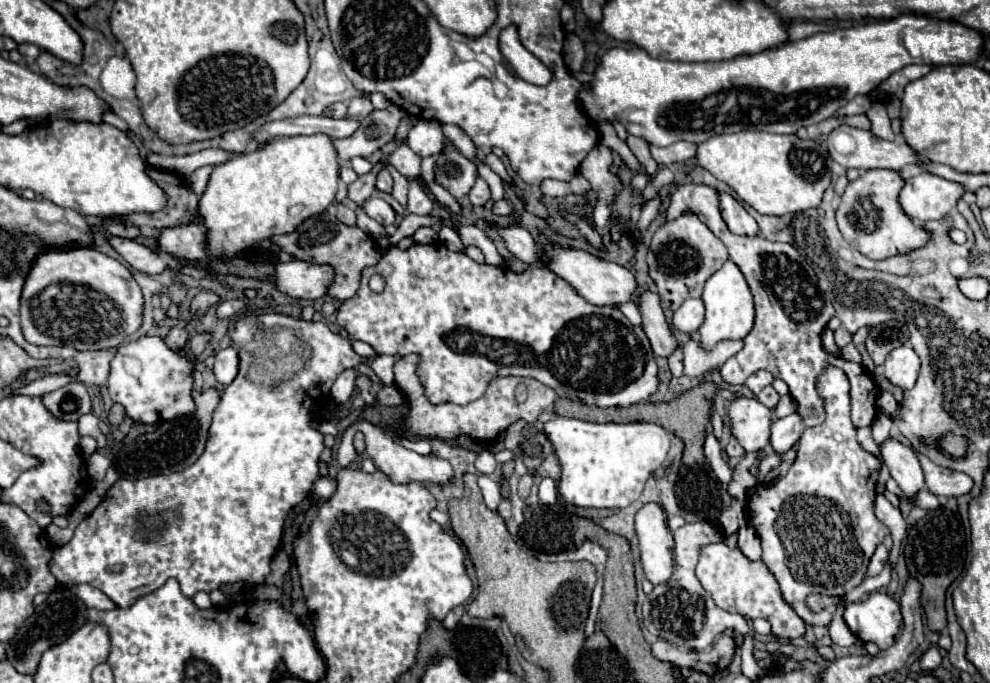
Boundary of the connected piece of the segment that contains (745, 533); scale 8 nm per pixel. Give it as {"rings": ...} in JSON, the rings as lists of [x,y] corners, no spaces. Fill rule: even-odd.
{"rings":[[[750,523],[742,525],[740,531],[738,531],[738,547],[742,549],[742,553],[752,559],[752,561],[758,561],[760,555],[762,555],[762,549],[760,549],[760,539],[756,537],[756,531],[752,529]]]}

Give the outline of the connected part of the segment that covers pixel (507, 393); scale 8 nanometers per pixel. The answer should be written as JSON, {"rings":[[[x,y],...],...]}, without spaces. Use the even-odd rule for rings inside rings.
{"rings":[[[406,355],[396,359],[394,383],[400,391],[404,391],[410,405],[410,411],[402,421],[402,427],[418,437],[426,437],[426,439],[438,437],[442,441],[448,441],[460,435],[468,435],[470,439],[476,439],[476,441],[494,441],[500,433],[504,433],[512,423],[520,419],[524,419],[526,423],[534,423],[540,417],[540,413],[552,407],[556,401],[556,393],[532,377],[496,377],[490,381],[486,393],[468,405],[452,405],[452,403],[430,405],[424,397],[422,383],[418,381],[416,365],[418,365],[418,355]],[[520,383],[524,383],[528,389],[528,399],[524,403],[518,403],[514,397],[514,389]]]}

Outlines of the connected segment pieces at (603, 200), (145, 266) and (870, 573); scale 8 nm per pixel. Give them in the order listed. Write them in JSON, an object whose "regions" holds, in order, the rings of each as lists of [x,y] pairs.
{"regions":[[[[598,144],[588,153],[578,169],[578,173],[588,179],[590,187],[598,195],[598,203],[594,207],[594,227],[598,231],[604,229],[606,219],[610,217],[612,199],[620,191],[618,177],[608,171],[608,167],[612,164],[612,150],[603,144]]],[[[110,237],[108,241],[140,273],[158,275],[168,269],[168,263],[164,261],[164,257],[160,257],[154,249],[148,249],[136,241],[122,239],[122,237]]],[[[878,545],[872,559],[870,559],[870,565],[868,565],[868,571],[866,571],[866,577],[874,577],[878,575],[882,569],[884,569],[884,563],[888,559],[888,549],[884,545]]]]}

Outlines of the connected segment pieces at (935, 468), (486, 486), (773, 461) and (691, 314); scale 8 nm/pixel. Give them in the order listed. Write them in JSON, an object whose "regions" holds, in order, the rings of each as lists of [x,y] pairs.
{"regions":[[[[918,453],[918,461],[922,465],[924,471],[924,479],[926,479],[926,487],[938,495],[938,497],[960,497],[972,491],[974,481],[966,475],[966,473],[958,473],[958,471],[950,471],[946,467],[940,467],[936,463],[932,463],[928,457],[924,457],[924,453]]],[[[480,475],[478,477],[478,485],[480,485],[480,489],[482,489],[482,493],[484,493],[484,501],[486,501],[486,505],[492,509],[492,511],[496,511],[498,509],[498,505],[500,505],[500,487],[498,487],[498,483],[494,483],[488,475]]],[[[770,451],[770,453],[762,459],[762,463],[760,463],[760,473],[758,473],[758,477],[756,477],[756,479],[758,479],[758,481],[762,481],[762,479],[766,477],[766,473],[768,473],[772,467],[776,467],[776,465],[780,463],[780,459],[782,459],[782,457],[780,457],[778,453]]],[[[688,299],[680,305],[678,311],[674,311],[674,319],[672,319],[672,325],[674,329],[686,333],[686,335],[692,335],[694,331],[700,329],[704,321],[704,303],[702,299]]]]}

